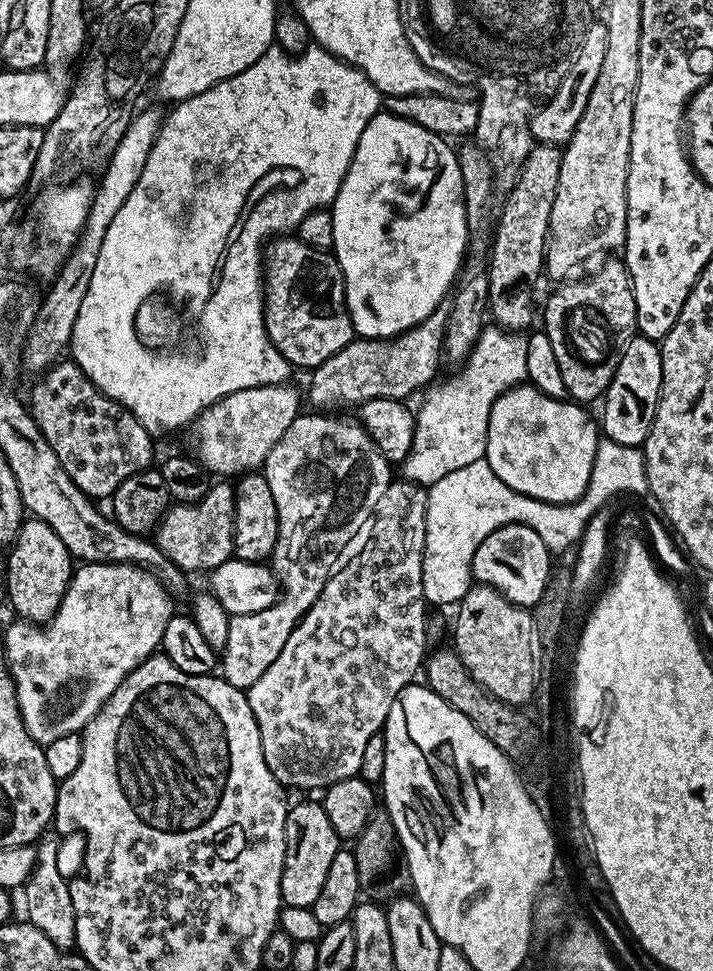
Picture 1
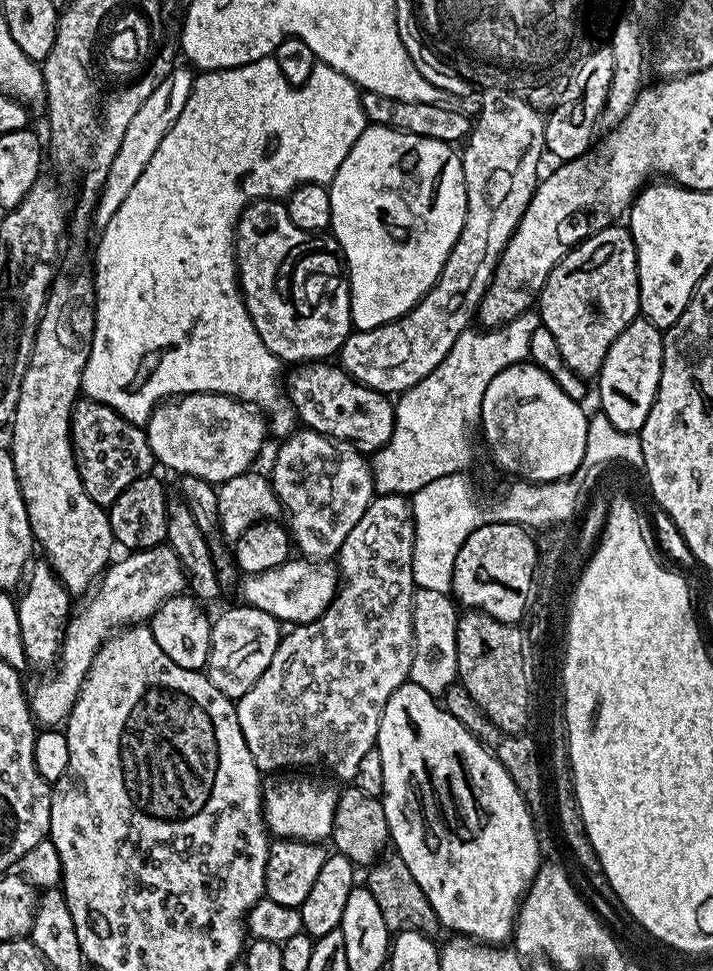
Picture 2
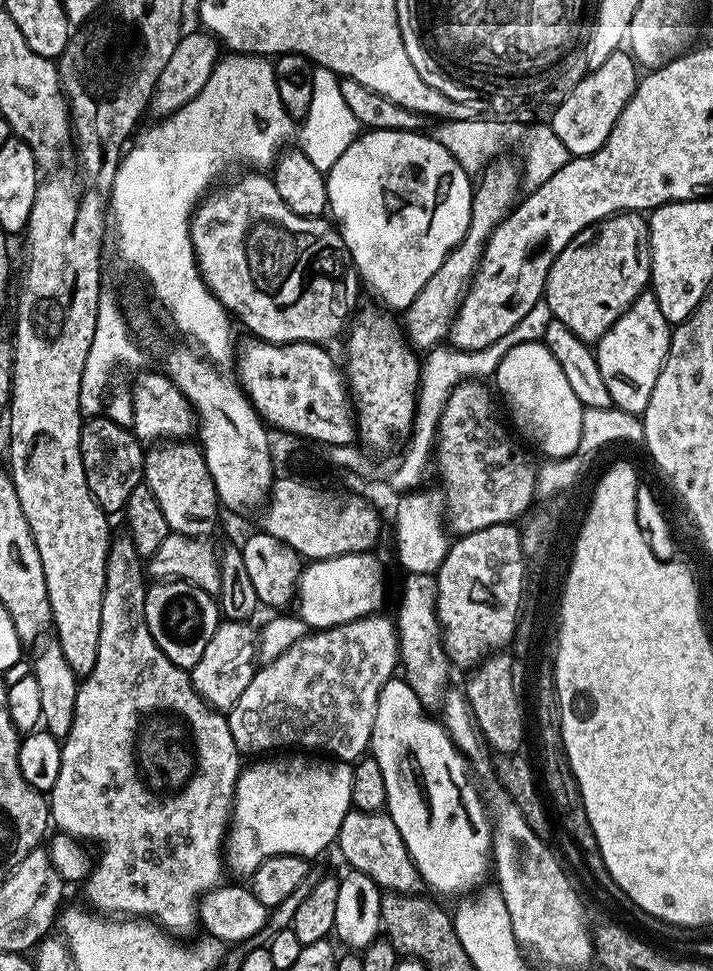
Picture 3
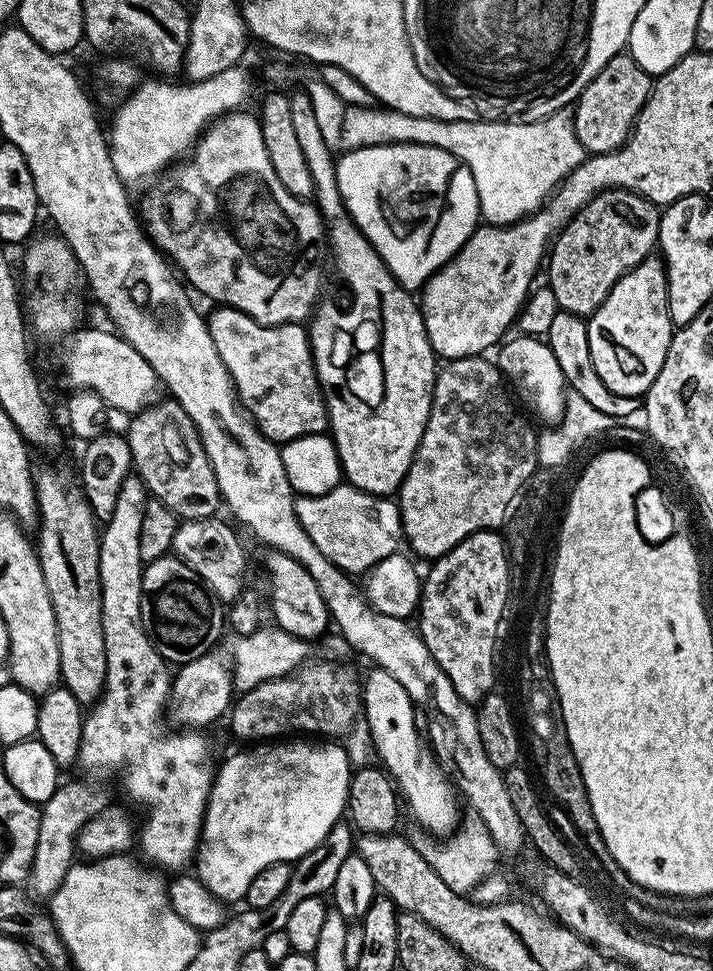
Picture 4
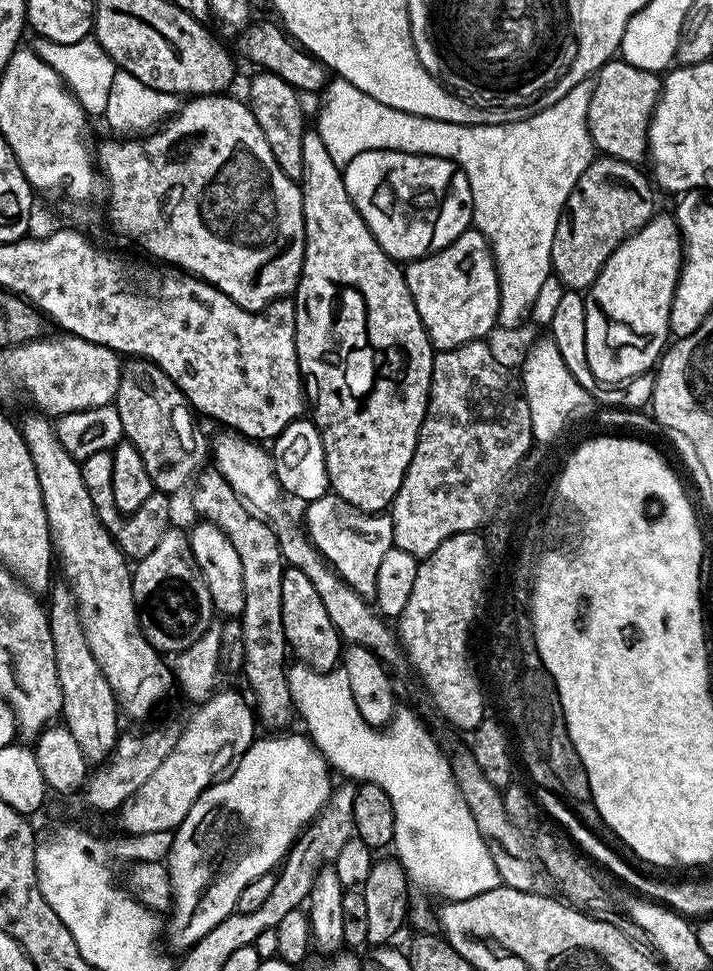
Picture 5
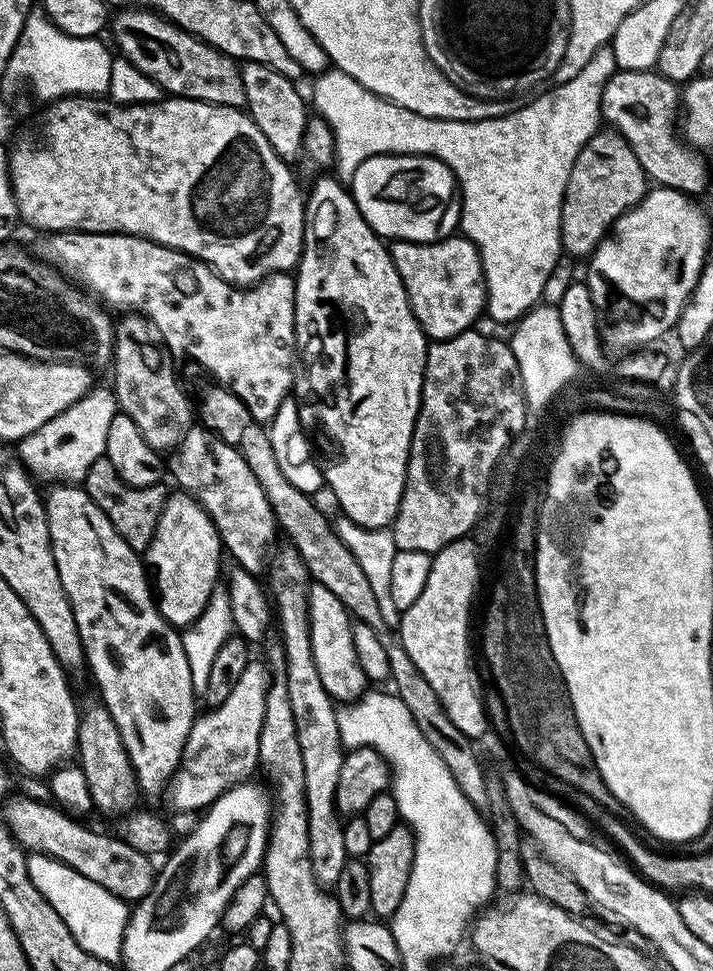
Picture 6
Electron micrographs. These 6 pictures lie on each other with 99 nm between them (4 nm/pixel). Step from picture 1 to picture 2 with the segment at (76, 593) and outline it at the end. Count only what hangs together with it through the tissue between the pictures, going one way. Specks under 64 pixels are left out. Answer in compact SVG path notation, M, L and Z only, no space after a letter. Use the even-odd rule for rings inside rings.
M172 547L129 551L125 556L125 560L117 559L109 563L94 591L87 597L89 600L71 613L65 630L64 646L55 669L56 676L42 681L33 692L31 689L30 707L37 725L60 726L67 721L76 696L88 677L90 666L109 636L119 632L121 628L151 621L152 615L169 598L179 596L185 591L184 569L181 568L178 554Z

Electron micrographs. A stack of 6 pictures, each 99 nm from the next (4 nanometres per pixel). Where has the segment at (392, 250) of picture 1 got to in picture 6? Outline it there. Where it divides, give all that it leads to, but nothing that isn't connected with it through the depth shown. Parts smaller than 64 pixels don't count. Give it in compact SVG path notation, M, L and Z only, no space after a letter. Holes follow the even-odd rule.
M372 156L354 170L350 191L362 218L366 218L377 236L392 242L409 240L415 244L430 244L441 235L440 227L448 216L448 207L452 204L452 195L457 195L458 185L446 165L433 156Z

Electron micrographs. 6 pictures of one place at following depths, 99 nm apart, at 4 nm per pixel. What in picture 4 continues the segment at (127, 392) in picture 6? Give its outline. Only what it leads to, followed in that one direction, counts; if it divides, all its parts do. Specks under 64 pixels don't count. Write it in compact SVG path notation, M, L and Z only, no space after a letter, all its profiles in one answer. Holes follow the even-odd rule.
M162 400L143 408L128 421L126 435L135 475L140 476L149 493L181 521L213 519L222 508L222 501L210 458L194 422L190 422L190 414L182 410L177 400Z

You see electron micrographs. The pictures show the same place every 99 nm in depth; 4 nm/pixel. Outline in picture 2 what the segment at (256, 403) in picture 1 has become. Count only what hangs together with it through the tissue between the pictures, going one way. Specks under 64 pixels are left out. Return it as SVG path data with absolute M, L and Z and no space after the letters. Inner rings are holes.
M191 392L188 396L169 398L157 404L152 417L148 419L146 431L152 458L157 465L165 464L175 474L197 476L217 486L249 471L255 465L252 463L256 455L264 448L264 439L270 436L263 415L257 414L244 401L234 396L223 396L220 392Z

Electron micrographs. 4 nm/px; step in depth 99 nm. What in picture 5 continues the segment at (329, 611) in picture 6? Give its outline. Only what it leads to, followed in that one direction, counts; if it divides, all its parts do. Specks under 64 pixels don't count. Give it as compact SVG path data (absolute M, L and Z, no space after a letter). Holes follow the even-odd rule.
M291 566L285 567L282 578L282 622L285 623L285 637L288 639L291 651L293 653L296 651L298 654L296 656L301 661L316 669L317 672L328 672L336 667L342 656L341 634L330 618L326 606L322 604L318 590L310 584L310 578L306 578L306 574L302 574L302 570Z

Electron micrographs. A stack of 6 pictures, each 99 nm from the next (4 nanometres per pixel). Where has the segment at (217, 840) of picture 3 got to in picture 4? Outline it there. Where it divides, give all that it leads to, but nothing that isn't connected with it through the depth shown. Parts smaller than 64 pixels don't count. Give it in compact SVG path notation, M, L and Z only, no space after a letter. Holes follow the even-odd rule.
M129 474L122 486L118 486L114 514L103 525L100 534L106 678L104 693L84 717L78 764L88 772L121 772L124 775L120 784L125 794L145 808L144 821L138 824L139 855L165 873L180 874L187 869L184 868L187 864L189 867L193 863L197 854L214 779L214 764L212 766L212 748L203 731L176 730L173 736L164 732L173 673L157 654L142 622L144 564L139 556L139 540L149 499L150 493L142 478Z

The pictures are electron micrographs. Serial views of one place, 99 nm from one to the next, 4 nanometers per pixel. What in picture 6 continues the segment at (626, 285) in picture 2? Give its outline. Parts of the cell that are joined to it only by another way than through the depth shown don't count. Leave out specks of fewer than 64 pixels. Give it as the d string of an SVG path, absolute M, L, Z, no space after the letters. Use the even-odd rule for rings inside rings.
M604 131L595 132L586 146L582 146L566 182L560 211L560 246L567 255L575 258L591 257L600 241L611 232L617 218L650 190L650 181L638 158L634 158L634 150L630 150L619 132Z

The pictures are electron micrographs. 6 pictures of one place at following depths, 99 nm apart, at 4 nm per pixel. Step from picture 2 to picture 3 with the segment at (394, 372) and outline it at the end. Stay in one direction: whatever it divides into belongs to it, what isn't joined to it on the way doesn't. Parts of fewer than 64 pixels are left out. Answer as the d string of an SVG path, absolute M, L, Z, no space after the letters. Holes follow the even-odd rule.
M504 159L489 163L479 173L480 181L477 179L474 184L472 213L466 234L456 243L452 253L442 262L442 266L438 266L434 278L430 278L430 282L422 286L418 298L414 298L414 302L410 302L410 306L403 309L402 332L413 349L433 349L449 339L452 320L468 293L472 279L476 277L476 267L480 264L486 242L514 207L516 187L521 187L522 176L517 165L515 168L510 161Z

